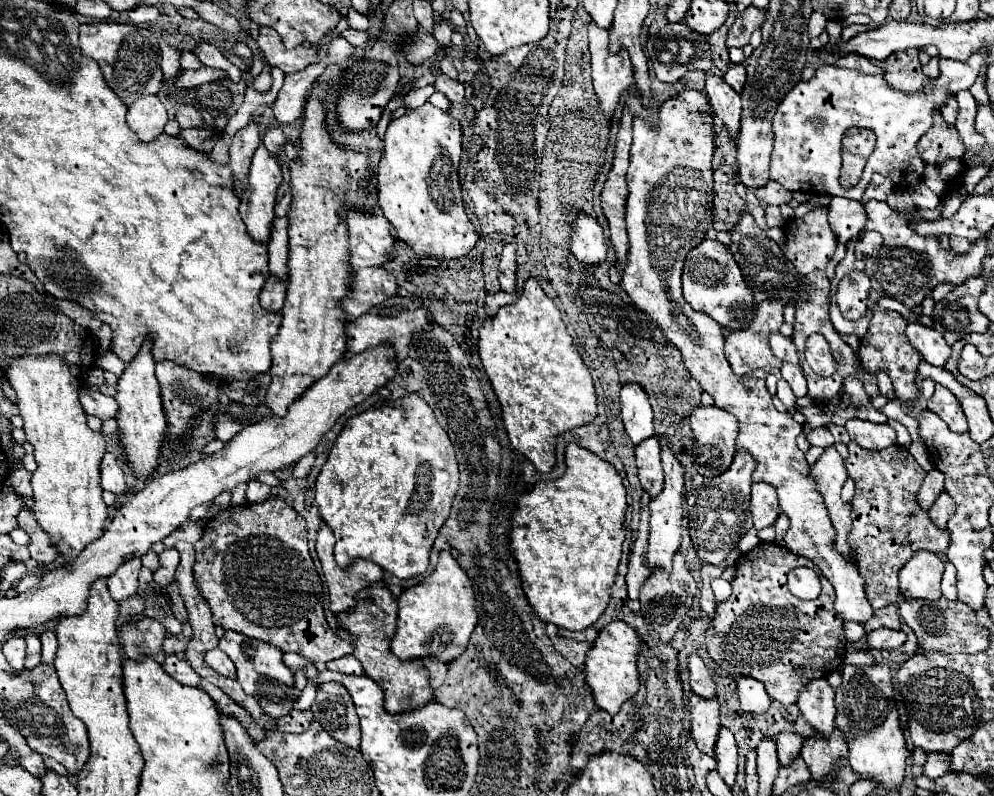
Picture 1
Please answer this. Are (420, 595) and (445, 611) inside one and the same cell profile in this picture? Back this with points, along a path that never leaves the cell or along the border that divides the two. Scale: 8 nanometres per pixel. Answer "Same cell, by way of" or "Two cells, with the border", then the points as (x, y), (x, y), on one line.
Same cell, by way of (432, 604)

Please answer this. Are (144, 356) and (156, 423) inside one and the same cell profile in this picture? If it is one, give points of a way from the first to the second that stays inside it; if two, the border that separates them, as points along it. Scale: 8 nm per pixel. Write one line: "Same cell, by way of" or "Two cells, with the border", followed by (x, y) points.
Same cell, by way of (141, 389), (154, 421)

